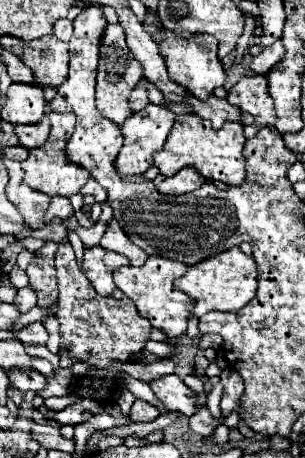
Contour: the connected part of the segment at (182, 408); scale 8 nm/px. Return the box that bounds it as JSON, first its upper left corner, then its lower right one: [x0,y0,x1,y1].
[150,374,206,416]

